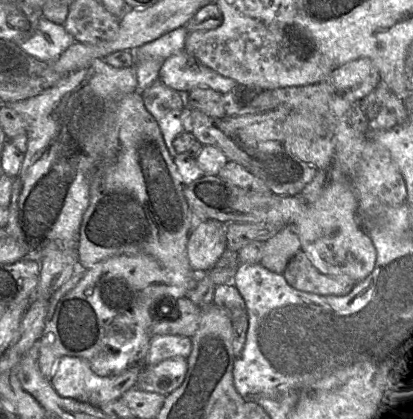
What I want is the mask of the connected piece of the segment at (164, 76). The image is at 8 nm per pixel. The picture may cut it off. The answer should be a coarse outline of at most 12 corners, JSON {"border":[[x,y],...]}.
{"border":[[185,50],[164,61],[158,79],[179,93],[238,85]]}

